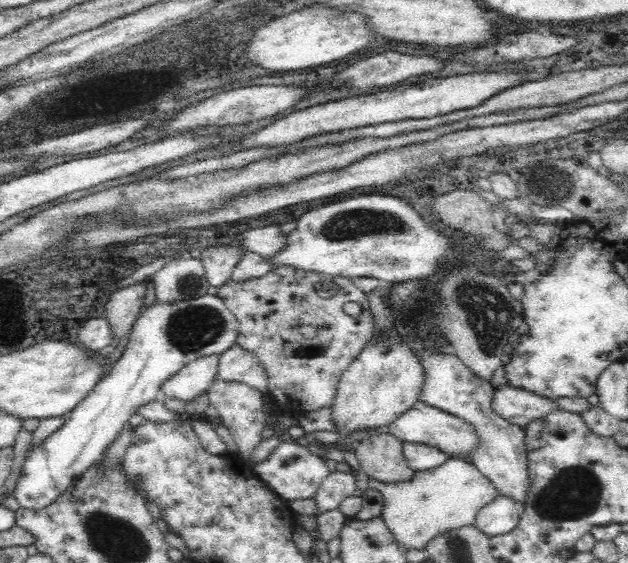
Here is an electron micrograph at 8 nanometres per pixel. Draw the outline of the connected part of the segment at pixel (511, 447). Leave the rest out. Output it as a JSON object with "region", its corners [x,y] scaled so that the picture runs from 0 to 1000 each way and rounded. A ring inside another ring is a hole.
{"region":[[[643,595],[645,607],[654,607],[654,620],[670,638],[677,655],[677,682],[667,712],[686,723],[701,725],[731,742],[739,742],[758,764],[764,787],[763,796],[747,810],[747,821],[788,865],[791,877],[826,890],[834,899],[841,886],[844,865],[842,812],[836,762],[825,753],[814,753],[785,726],[790,689],[779,679],[761,671],[750,655],[731,641],[720,627],[699,629],[674,618],[672,607],[653,604]]]}

